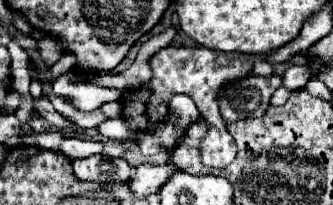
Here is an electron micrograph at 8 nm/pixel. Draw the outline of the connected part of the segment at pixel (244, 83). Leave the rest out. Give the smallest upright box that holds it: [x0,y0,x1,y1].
[219,75,281,123]

